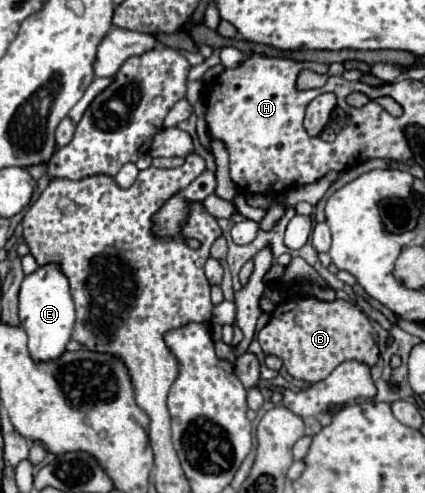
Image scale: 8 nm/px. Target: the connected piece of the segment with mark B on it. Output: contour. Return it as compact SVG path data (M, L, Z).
M296 296L272 312L270 322L258 332L258 342L266 356L278 356L292 378L304 382L324 380L338 364L356 360L366 366L374 366L380 358L378 344L374 340L374 328L360 308L346 300L322 302L314 296Z

